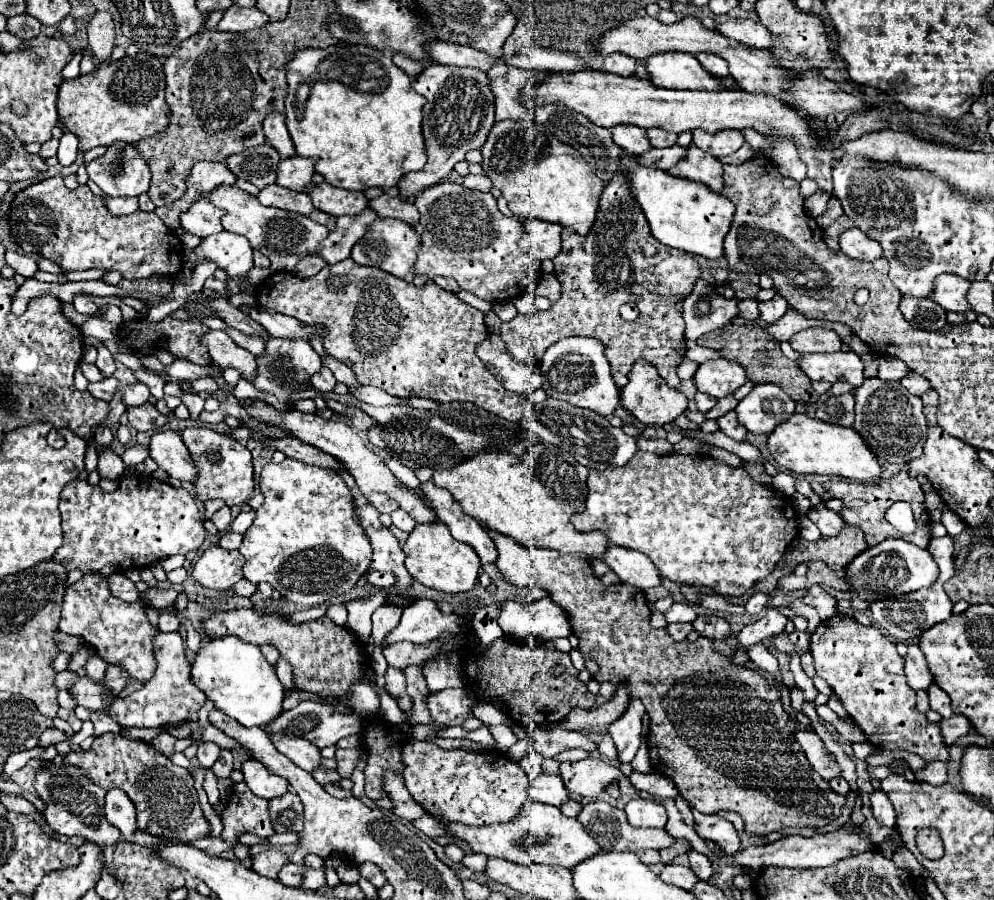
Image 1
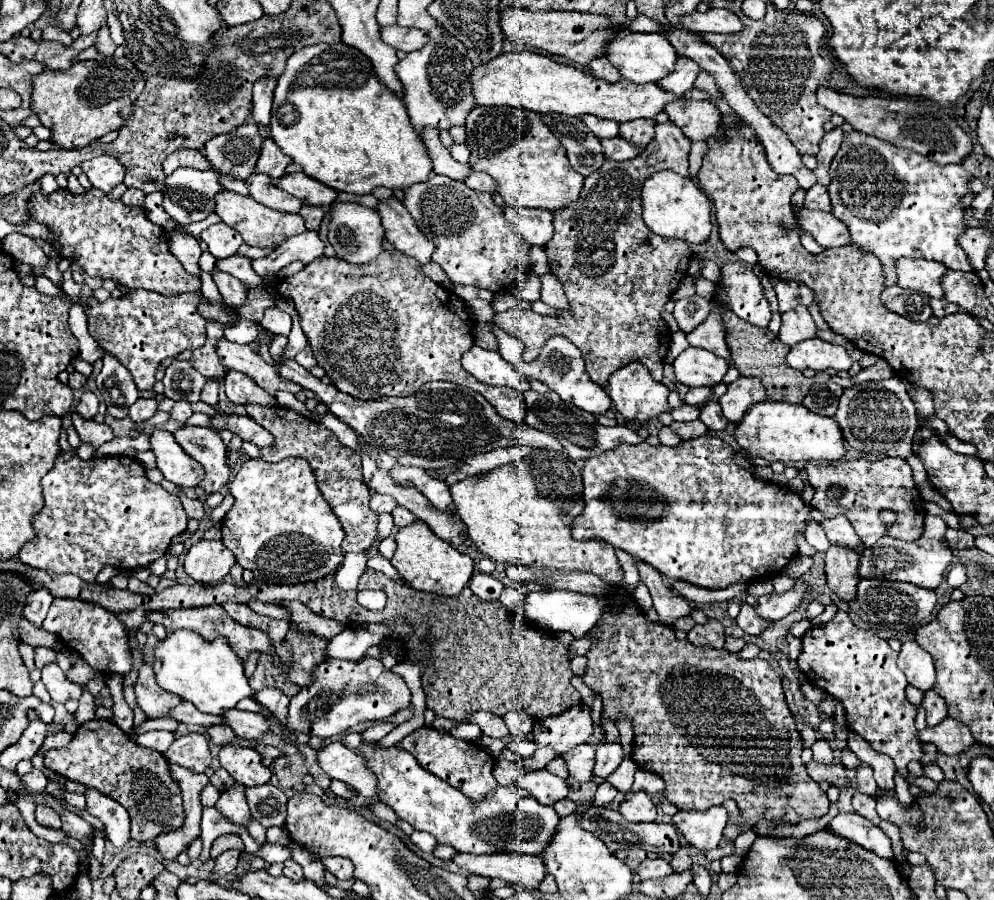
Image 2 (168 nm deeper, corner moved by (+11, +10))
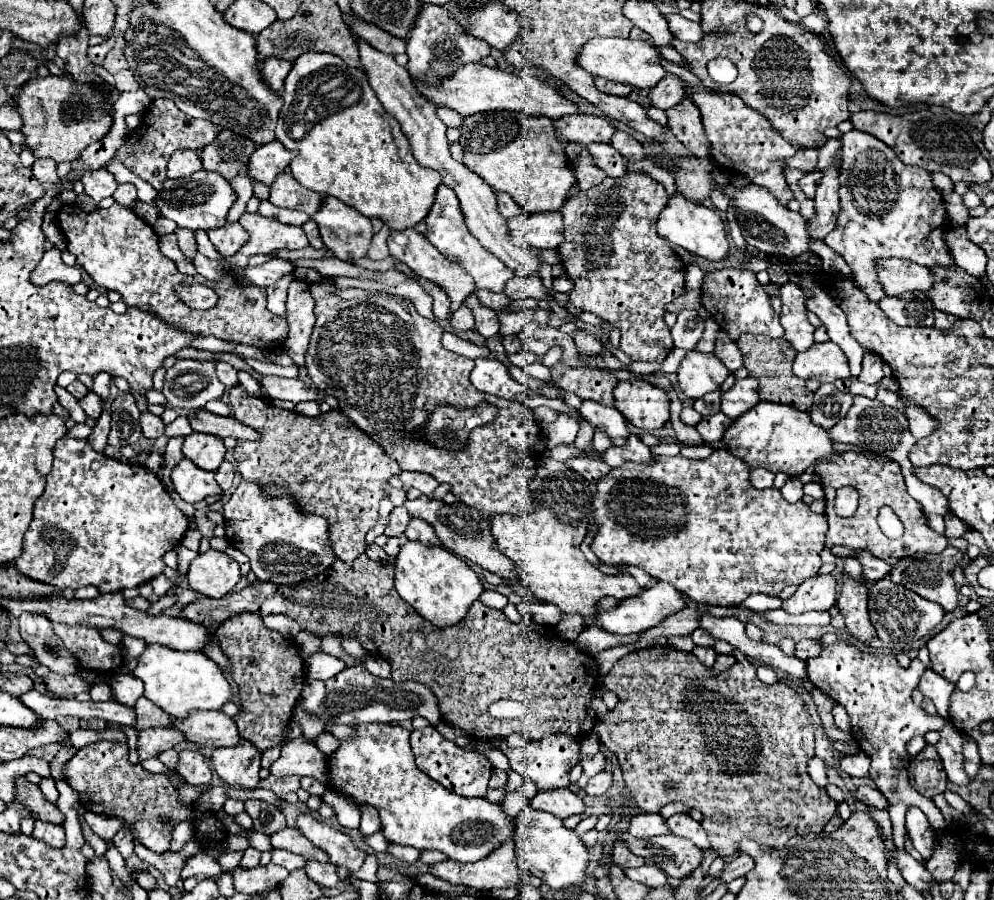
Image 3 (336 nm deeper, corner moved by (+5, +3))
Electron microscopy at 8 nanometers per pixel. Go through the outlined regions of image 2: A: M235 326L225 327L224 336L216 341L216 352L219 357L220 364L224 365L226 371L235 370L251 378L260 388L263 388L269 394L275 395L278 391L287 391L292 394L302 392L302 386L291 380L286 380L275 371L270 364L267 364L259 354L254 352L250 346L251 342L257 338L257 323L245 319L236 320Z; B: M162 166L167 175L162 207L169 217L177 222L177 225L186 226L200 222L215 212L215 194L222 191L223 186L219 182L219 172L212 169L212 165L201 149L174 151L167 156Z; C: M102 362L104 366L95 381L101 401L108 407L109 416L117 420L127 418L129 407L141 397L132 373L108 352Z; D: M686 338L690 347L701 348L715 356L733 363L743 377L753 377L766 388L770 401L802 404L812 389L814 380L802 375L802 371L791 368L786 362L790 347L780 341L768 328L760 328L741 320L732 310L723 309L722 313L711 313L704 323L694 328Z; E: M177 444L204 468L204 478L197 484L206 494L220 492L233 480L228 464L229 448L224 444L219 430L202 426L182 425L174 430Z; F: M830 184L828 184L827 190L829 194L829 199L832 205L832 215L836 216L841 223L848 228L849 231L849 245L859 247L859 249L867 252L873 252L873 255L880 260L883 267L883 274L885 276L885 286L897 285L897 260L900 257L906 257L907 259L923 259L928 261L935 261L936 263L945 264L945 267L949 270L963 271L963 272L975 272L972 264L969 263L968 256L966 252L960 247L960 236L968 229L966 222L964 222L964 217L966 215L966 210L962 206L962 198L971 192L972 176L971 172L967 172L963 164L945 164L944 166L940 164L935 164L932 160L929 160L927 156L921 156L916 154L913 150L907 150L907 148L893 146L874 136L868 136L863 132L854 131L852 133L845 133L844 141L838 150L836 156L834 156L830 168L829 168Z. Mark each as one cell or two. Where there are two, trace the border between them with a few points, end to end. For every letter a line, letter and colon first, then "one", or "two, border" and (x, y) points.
A: two, border (222, 337), (231, 341), (248, 344)
B: two, border (211, 169), (180, 166), (167, 175)
C: one
D: two, border (721, 313), (721, 322), (724, 328), (724, 338), (729, 359)
E: one
F: one

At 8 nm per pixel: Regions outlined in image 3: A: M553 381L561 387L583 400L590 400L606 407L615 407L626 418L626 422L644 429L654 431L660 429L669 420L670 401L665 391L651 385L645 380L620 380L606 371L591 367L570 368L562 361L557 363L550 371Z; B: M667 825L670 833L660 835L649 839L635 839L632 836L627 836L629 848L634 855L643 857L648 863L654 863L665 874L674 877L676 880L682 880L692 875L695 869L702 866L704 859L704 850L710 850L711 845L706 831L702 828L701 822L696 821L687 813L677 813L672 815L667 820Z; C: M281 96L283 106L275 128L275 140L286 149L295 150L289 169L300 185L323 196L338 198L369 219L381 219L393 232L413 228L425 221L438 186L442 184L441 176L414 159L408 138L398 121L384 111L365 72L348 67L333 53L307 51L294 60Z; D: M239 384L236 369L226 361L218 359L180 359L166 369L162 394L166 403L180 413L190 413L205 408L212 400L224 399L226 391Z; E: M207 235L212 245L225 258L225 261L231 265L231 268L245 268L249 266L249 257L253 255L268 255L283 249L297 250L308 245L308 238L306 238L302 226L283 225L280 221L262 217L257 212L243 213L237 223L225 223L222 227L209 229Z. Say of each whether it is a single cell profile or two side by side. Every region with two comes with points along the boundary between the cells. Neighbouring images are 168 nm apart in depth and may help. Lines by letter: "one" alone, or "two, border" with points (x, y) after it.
A: two, border (619, 381), (612, 390), (615, 406)
B: two, border (670, 833), (688, 838), (703, 852)
C: one
D: two, border (219, 361), (215, 365), (215, 372), (226, 390)
E: two, border (237, 221), (244, 229), (248, 238), (232, 256), (225, 258)

